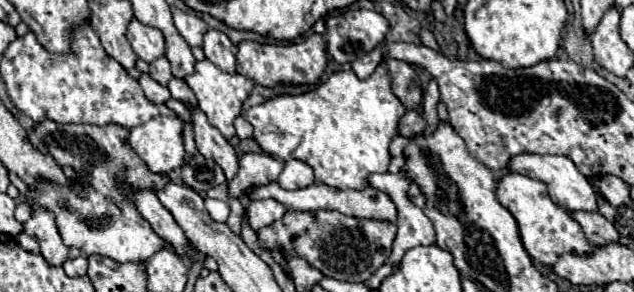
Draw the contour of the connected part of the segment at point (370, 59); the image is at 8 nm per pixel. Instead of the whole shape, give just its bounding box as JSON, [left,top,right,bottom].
[353,49,383,79]

